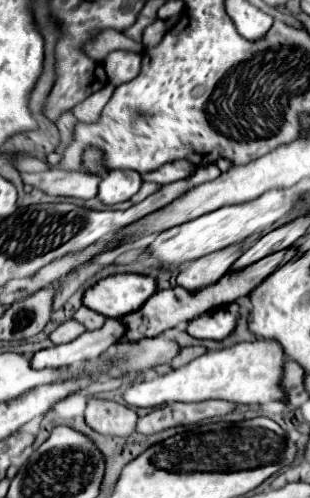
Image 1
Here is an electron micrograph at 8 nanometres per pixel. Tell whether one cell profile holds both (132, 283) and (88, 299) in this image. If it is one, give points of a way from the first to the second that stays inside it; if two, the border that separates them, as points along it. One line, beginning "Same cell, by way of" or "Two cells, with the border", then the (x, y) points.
Same cell, by way of (100, 288)

